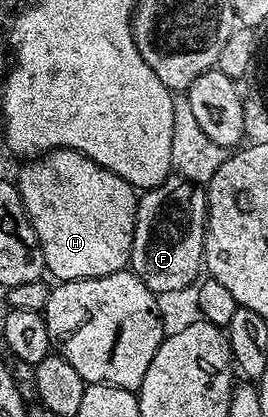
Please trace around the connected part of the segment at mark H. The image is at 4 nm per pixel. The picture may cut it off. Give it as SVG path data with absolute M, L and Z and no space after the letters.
M65 148L45 151L41 156L31 157L23 166L26 167L16 177L16 185L38 237L49 277L58 282L75 282L108 276L129 267L139 200L135 187L86 154Z

